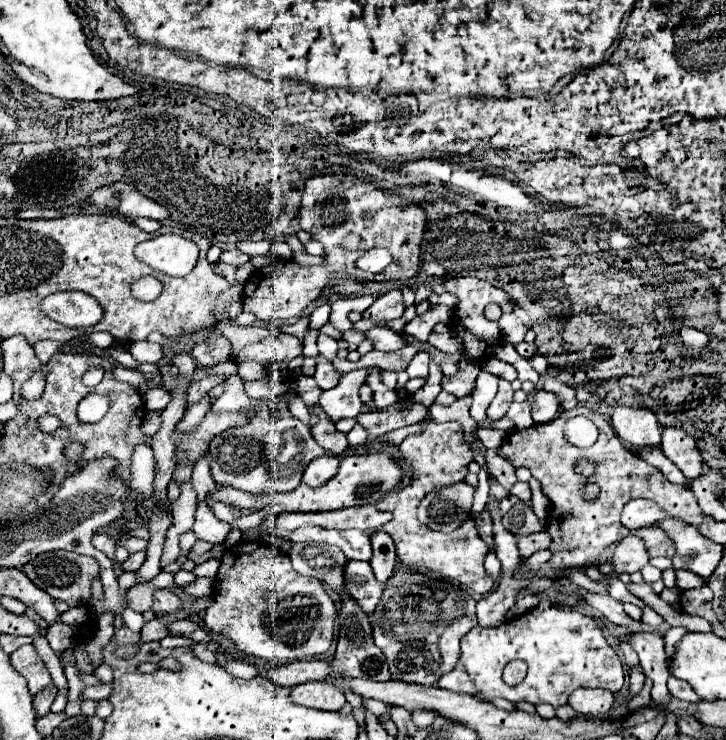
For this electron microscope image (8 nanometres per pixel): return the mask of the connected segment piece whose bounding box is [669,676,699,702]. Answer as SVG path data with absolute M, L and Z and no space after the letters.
M669 676L669 692L671 692L671 696L687 700L687 702L697 702L699 700L699 696L689 688L689 684L677 680L675 676Z

